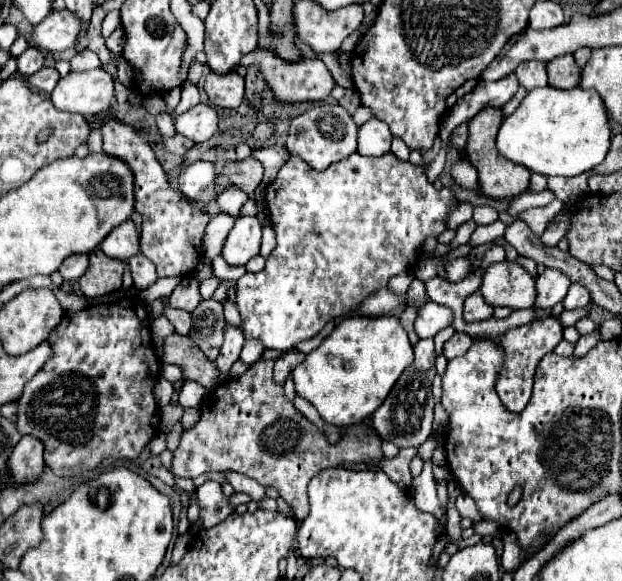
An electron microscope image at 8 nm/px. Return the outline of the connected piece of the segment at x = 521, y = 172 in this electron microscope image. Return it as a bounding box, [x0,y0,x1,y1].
[465,108,531,198]

